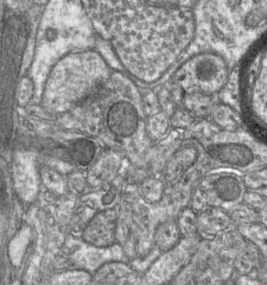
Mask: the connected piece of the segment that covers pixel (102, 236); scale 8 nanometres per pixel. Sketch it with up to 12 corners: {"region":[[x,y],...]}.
{"region":[[115,208],[89,221],[81,238],[96,247],[116,242]]}

